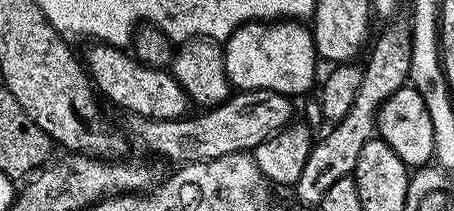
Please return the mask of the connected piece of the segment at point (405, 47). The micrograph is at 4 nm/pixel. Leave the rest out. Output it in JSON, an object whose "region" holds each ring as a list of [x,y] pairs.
{"region":[[[397,21],[384,31],[376,41],[367,63],[364,64],[360,89],[356,93],[352,107],[348,109],[345,117],[338,120],[334,126],[336,129],[331,130],[322,140],[320,138],[310,150],[303,175],[297,184],[299,189],[324,191],[327,187],[331,187],[336,179],[352,174],[357,168],[360,151],[376,134],[377,111],[400,84],[399,74],[402,76],[409,73],[413,50],[412,28],[407,21],[406,23]]]}

